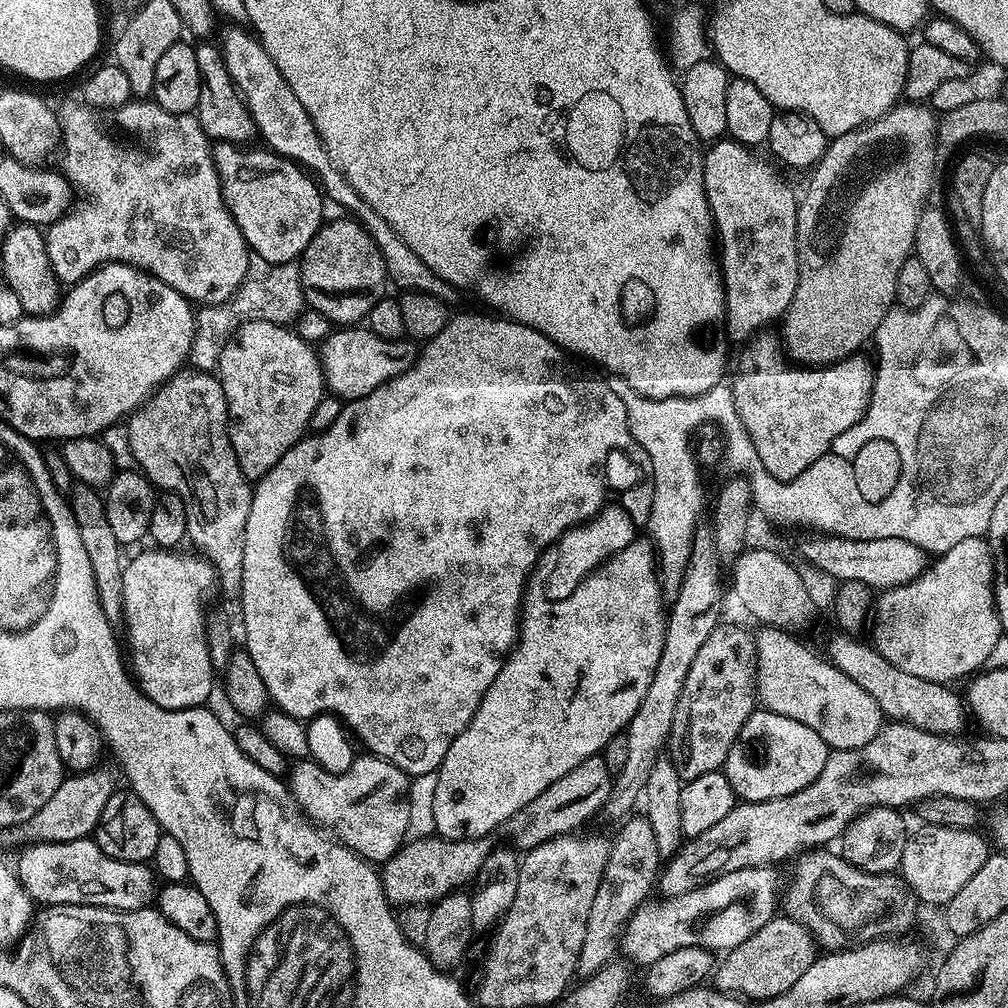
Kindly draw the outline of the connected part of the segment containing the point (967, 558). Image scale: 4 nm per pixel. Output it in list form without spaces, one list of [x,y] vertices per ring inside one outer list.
[[[979,536],[966,538],[939,553],[920,576],[897,588],[883,589],[875,597],[870,612],[870,628],[871,624],[872,647],[886,658],[886,662],[890,662],[890,666],[898,666],[898,670],[906,670],[906,674],[914,674],[914,678],[951,685],[952,680],[963,681],[979,673],[989,663],[987,660],[991,658],[996,643],[1002,639],[1000,619],[996,613],[992,549],[988,547],[987,539]]]

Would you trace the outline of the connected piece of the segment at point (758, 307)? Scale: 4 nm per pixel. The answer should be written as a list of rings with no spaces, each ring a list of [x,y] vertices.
[[[721,138],[703,153],[704,193],[708,210],[712,213],[715,233],[720,234],[718,262],[724,281],[723,327],[728,327],[732,340],[748,342],[763,333],[767,324],[781,319],[794,298],[798,282],[798,250],[796,249],[796,210],[798,192],[795,192],[770,165],[755,156],[751,147],[738,144],[731,138]]]

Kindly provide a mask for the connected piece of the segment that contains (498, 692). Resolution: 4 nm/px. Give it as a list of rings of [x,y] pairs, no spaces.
[[[637,538],[630,542],[620,553],[616,553],[605,564],[589,573],[581,584],[568,598],[561,601],[537,602],[532,598],[525,599],[522,605],[520,621],[520,635],[518,643],[505,660],[502,670],[498,670],[498,678],[490,682],[490,690],[478,702],[478,710],[474,710],[474,718],[470,718],[468,728],[450,742],[450,750],[446,750],[446,758],[442,758],[439,768],[436,769],[438,787],[434,790],[434,826],[436,835],[443,840],[479,840],[488,838],[499,824],[507,825],[526,802],[534,802],[550,782],[558,782],[562,774],[570,774],[578,762],[586,762],[586,758],[603,753],[604,747],[615,735],[623,733],[635,711],[646,696],[650,687],[654,670],[658,667],[658,658],[662,658],[662,642],[664,641],[664,621],[666,619],[666,604],[660,595],[660,577],[653,545],[647,539]]]

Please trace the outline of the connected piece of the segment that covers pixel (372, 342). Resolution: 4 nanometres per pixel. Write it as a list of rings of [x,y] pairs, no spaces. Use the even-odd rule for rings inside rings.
[[[340,326],[319,345],[318,355],[324,371],[324,383],[327,391],[333,396],[339,396],[341,401],[347,402],[357,400],[374,390],[378,390],[384,384],[389,384],[396,376],[410,370],[416,361],[418,348],[408,338],[384,340],[378,334],[371,332],[367,326]]]

